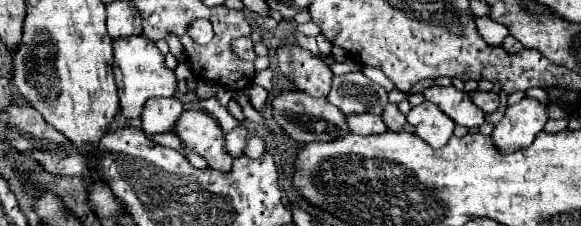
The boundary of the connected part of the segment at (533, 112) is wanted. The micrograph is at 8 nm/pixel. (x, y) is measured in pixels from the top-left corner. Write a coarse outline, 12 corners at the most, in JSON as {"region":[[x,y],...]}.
{"region":[[532,97],[510,105],[492,133],[504,153],[528,147],[548,121]]}

